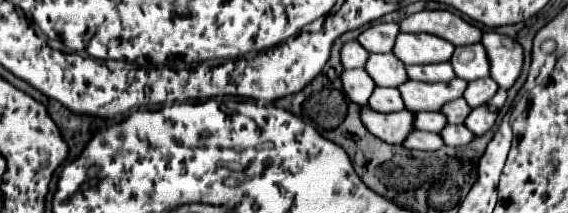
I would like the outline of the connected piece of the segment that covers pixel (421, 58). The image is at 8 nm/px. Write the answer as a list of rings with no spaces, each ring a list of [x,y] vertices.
[[[400,34],[394,54],[404,64],[436,64],[452,58],[454,46],[432,34]]]

